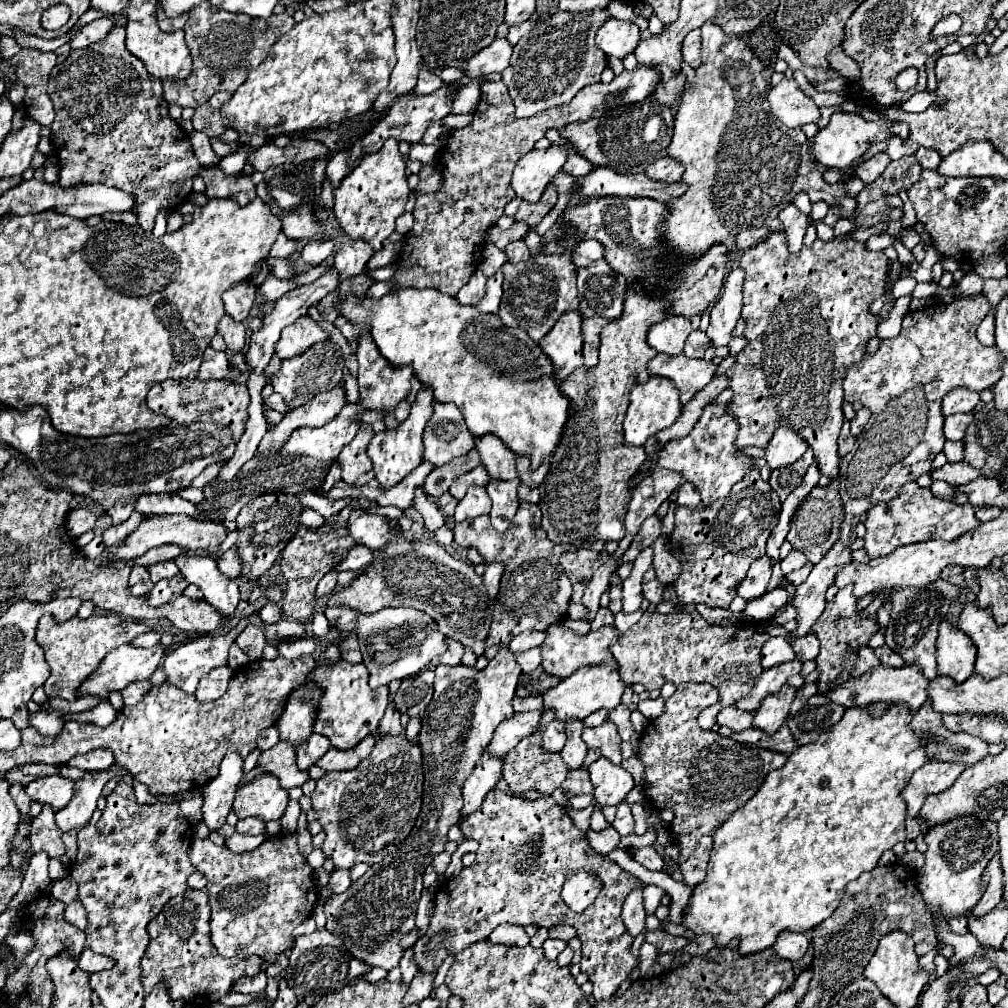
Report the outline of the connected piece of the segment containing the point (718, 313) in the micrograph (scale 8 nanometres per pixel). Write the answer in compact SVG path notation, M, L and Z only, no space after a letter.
M738 267L732 269L724 277L720 297L710 307L710 327L706 335L710 337L710 343L716 347L728 345L728 341L732 339L732 331L742 309L742 283L744 283L744 271Z

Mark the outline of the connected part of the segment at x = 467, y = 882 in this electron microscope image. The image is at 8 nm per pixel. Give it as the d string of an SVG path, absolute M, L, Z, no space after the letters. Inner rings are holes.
M492 789L482 807L460 823L460 831L466 839L478 841L480 849L472 865L464 867L438 889L428 931L414 945L418 971L434 973L448 955L462 953L462 949L472 943L488 939L492 929L500 923L514 923L522 927L554 927L562 923L572 925L578 931L578 939L582 941L580 969L594 983L592 995L596 999L612 997L618 985L638 963L630 953L632 937L626 933L620 911L626 895L638 889L642 881L606 859L602 853L594 851L586 833L578 831L566 809L558 807L552 797L530 801L514 797L508 791ZM576 871L594 873L604 883L596 901L582 913L574 913L560 897L566 877ZM442 929L450 931L446 947L434 957L426 957L422 953L424 943Z

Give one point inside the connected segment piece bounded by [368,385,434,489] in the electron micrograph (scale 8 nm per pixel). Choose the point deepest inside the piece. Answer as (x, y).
(395, 452)

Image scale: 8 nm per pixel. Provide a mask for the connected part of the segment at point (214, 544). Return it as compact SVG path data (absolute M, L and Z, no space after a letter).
M170 515L170 517L150 517L148 521L144 521L122 545L116 545L114 549L108 547L104 551L114 555L116 561L132 561L136 557L140 557L142 553L146 553L148 549L152 547L158 547L158 545L164 545L164 543L174 543L174 545L180 545L180 547L186 547L190 551L194 549L206 549L210 555L220 555L220 543L226 539L226 529L224 525L218 525L218 523L210 523L210 521L202 521L202 519L194 519L194 517L188 517L188 515Z

